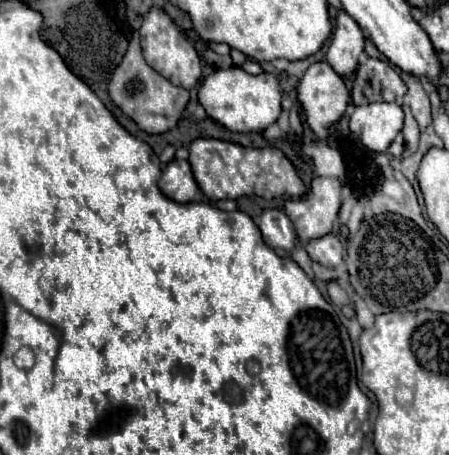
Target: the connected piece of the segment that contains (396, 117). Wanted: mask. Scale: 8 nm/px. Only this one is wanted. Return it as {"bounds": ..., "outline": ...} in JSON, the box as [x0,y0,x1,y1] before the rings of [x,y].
{"bounds":[350,103,404,151],"outline":[[[370,103],[356,107],[350,117],[350,129],[370,151],[386,151],[404,123],[404,111],[398,103]]]}

